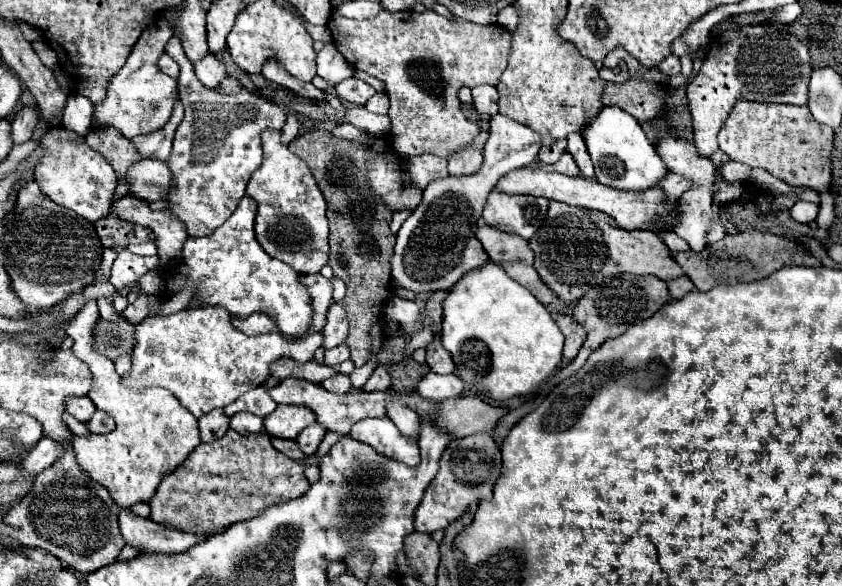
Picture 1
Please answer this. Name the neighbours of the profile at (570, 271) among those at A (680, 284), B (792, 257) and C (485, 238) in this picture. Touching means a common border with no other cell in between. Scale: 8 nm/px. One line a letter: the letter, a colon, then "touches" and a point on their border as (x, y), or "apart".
A: touches (674, 278)
B: touches (678, 263)
C: touches (532, 251)

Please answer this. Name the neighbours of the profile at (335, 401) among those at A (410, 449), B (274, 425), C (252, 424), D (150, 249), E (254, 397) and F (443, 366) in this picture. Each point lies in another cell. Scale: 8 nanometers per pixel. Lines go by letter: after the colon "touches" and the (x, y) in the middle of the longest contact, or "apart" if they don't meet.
A: touches (364, 418)
B: touches (302, 405)
C: apart
D: apart
E: touches (271, 397)
F: apart

